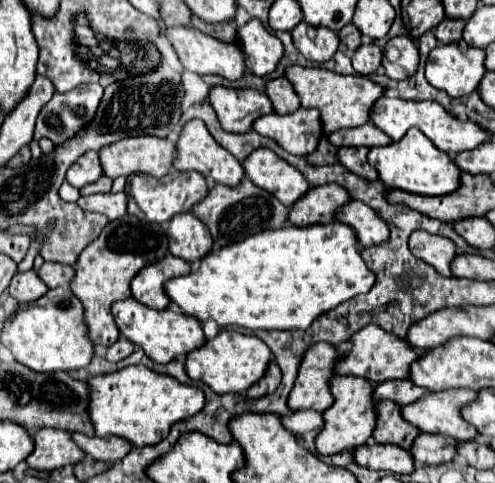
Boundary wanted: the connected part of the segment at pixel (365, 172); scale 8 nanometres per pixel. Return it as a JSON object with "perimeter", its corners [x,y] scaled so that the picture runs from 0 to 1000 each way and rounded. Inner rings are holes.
{"perimeter":[[[695,304],[683,308],[683,333],[719,362],[731,362],[743,375],[760,375],[764,358],[743,342],[743,304]]]}

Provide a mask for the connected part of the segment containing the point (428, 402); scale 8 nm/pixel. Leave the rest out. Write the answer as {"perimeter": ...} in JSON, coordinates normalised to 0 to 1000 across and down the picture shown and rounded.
{"perimeter":[[[909,805],[877,810],[848,830],[812,843],[820,872],[840,880],[857,896],[885,896],[917,905],[921,913],[954,913],[966,892],[933,867],[933,839],[954,834],[966,822],[954,805]]]}

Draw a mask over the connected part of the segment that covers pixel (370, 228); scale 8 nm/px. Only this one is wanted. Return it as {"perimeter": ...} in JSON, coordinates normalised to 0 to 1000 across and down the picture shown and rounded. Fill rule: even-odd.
{"perimeter":[[[727,416],[699,420],[683,441],[679,453],[687,462],[707,466],[719,478],[727,511],[752,511],[768,507],[784,495],[784,466],[776,453],[768,453],[764,441],[756,441],[743,424]]]}

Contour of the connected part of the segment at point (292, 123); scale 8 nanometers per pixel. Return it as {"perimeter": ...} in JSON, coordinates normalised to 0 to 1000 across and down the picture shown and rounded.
{"perimeter":[[[602,226],[586,238],[533,238],[513,255],[513,271],[554,288],[582,317],[618,325],[622,317],[638,313],[651,284],[646,230]]]}

